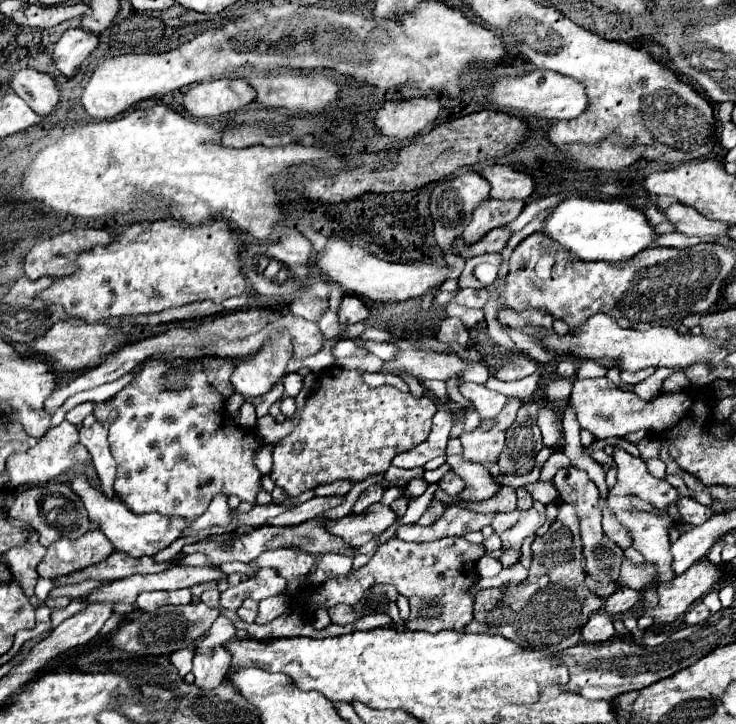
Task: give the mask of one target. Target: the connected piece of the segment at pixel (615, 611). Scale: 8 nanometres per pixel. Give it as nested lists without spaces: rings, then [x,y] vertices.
[[[620,589],[616,591],[612,597],[606,599],[604,603],[604,611],[608,615],[624,615],[626,611],[630,611],[640,599],[640,593],[638,591],[632,591],[632,589]]]

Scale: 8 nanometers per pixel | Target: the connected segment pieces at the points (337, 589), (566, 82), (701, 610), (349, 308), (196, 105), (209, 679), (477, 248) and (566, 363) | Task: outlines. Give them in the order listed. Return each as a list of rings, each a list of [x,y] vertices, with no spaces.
[[[392,537],[388,543],[380,545],[368,565],[360,567],[358,571],[348,573],[346,577],[332,577],[324,585],[310,591],[302,591],[294,603],[304,605],[306,609],[314,611],[318,607],[332,607],[334,603],[348,603],[354,605],[362,599],[362,593],[378,583],[390,583],[398,589],[398,593],[408,597],[410,601],[410,617],[405,622],[410,631],[458,631],[462,633],[464,627],[472,621],[472,587],[480,581],[476,573],[476,563],[480,557],[486,555],[484,545],[476,545],[466,541],[464,537],[444,537],[434,543],[406,543],[398,537]]]
[[[532,71],[522,77],[510,79],[498,79],[494,89],[486,95],[486,99],[504,111],[510,111],[514,115],[534,115],[534,117],[546,117],[546,119],[576,119],[584,109],[588,109],[588,97],[584,95],[584,85],[572,77],[564,77],[560,73],[552,71]]]
[[[696,603],[696,605],[692,605],[692,609],[684,615],[684,623],[686,623],[686,625],[696,625],[696,623],[706,621],[708,615],[710,615],[710,611],[706,609],[706,605],[704,605],[704,603]]]
[[[344,297],[338,317],[340,317],[340,323],[352,325],[352,323],[366,321],[370,317],[370,309],[358,297]]]
[[[210,79],[186,93],[186,113],[198,119],[214,119],[256,101],[256,89],[244,79]]]
[[[222,615],[218,621],[206,631],[206,639],[196,645],[194,655],[194,677],[196,687],[210,691],[226,681],[230,673],[230,653],[222,647],[224,641],[236,637],[236,627]]]
[[[498,227],[498,229],[492,229],[488,233],[488,237],[482,237],[478,243],[474,243],[472,247],[466,247],[462,239],[456,241],[454,249],[464,257],[474,257],[474,255],[482,255],[482,253],[496,253],[496,251],[502,251],[506,245],[508,245],[508,239],[510,239],[510,229],[508,227]]]
[[[570,359],[560,361],[558,367],[556,367],[556,375],[558,375],[558,377],[568,377],[568,379],[572,379],[574,373],[576,373],[576,363],[570,361]]]

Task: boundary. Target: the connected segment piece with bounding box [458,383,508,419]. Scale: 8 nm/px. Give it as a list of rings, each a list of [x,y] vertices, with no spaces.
[[[458,383],[462,395],[466,399],[470,399],[474,403],[474,409],[480,411],[480,419],[492,419],[500,413],[500,409],[504,409],[508,397],[486,389],[484,385],[476,385],[476,383]]]

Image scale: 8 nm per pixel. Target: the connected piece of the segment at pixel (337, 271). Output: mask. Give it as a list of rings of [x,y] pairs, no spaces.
[[[338,237],[328,239],[326,251],[316,255],[316,263],[322,271],[328,273],[328,277],[332,281],[340,283],[344,289],[354,291],[366,299],[384,301],[384,303],[420,297],[426,291],[440,287],[446,281],[446,275],[450,271],[448,267],[438,267],[438,265],[430,265],[430,263],[414,263],[414,265],[388,263],[388,261],[382,261],[382,259],[366,253],[362,247],[348,245],[346,241],[342,241]]]

